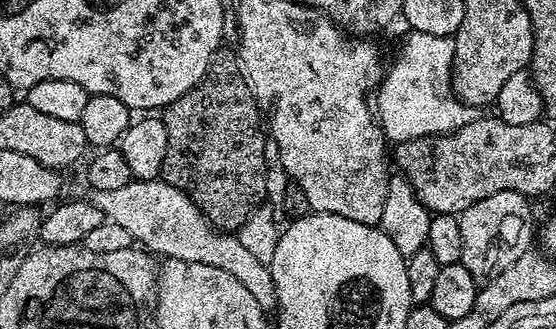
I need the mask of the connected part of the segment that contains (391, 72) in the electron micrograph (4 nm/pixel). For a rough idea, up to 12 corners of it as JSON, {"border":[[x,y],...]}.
{"border":[[409,32],[376,88],[391,144],[476,118],[450,82],[454,41]]}

